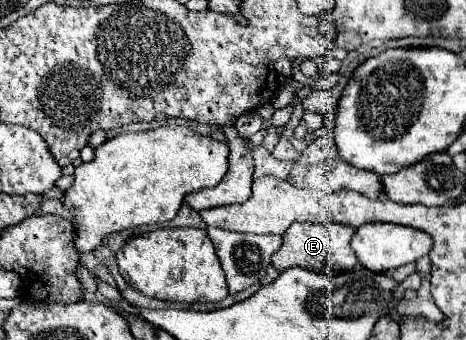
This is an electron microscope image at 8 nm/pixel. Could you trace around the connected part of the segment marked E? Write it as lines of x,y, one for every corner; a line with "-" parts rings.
292,223
292,227
284,233
284,243
276,255
272,255
272,265
276,271
284,271
288,267
306,267
330,275
338,275
340,271
352,271
358,263
350,239
354,235
354,229
348,225
314,225
314,223

